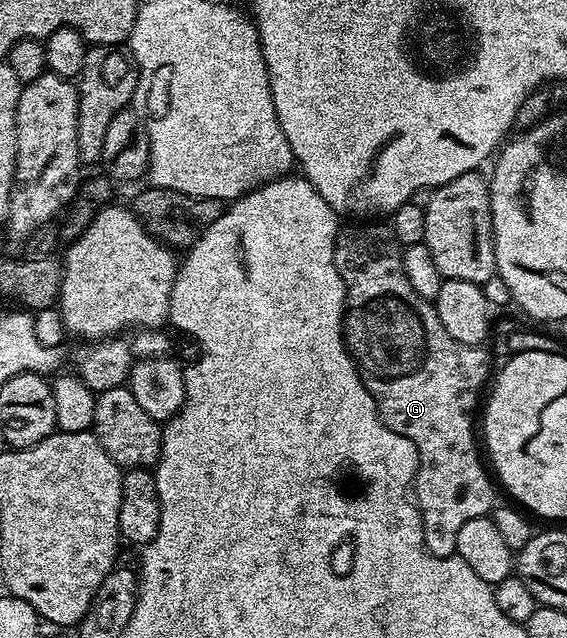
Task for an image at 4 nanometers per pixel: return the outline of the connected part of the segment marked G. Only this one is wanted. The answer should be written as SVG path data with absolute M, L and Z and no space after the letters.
M349 223L346 224L349 225L346 229L344 226L337 234L333 258L335 259L335 267L345 284L345 319L343 322L345 348L353 356L353 361L357 365L362 383L364 383L367 391L375 399L377 413L383 419L383 423L387 427L391 427L391 431L395 431L399 435L411 439L411 443L415 443L417 448L417 479L413 483L412 492L415 494L415 504L421 511L425 546L431 555L451 557L457 552L459 527L463 527L463 523L467 523L471 519L490 516L495 508L495 502L493 502L493 485L495 489L495 481L491 476L490 470L487 468L486 462L484 460L481 462L477 458L477 445L479 449L479 441L478 438L477 441L473 438L473 412L476 409L478 412L479 409L477 396L480 395L481 388L485 385L485 380L487 380L486 385L490 380L489 357L484 353L486 350L482 346L464 345L455 339L451 339L451 335L447 335L447 331L443 331L443 323L439 323L439 315L437 314L434 302L423 299L423 295L419 295L419 291L415 291L415 287L411 287L411 283L403 271L403 259L401 258L403 246L401 242L394 237L392 228L388 224L381 224L385 223Z

